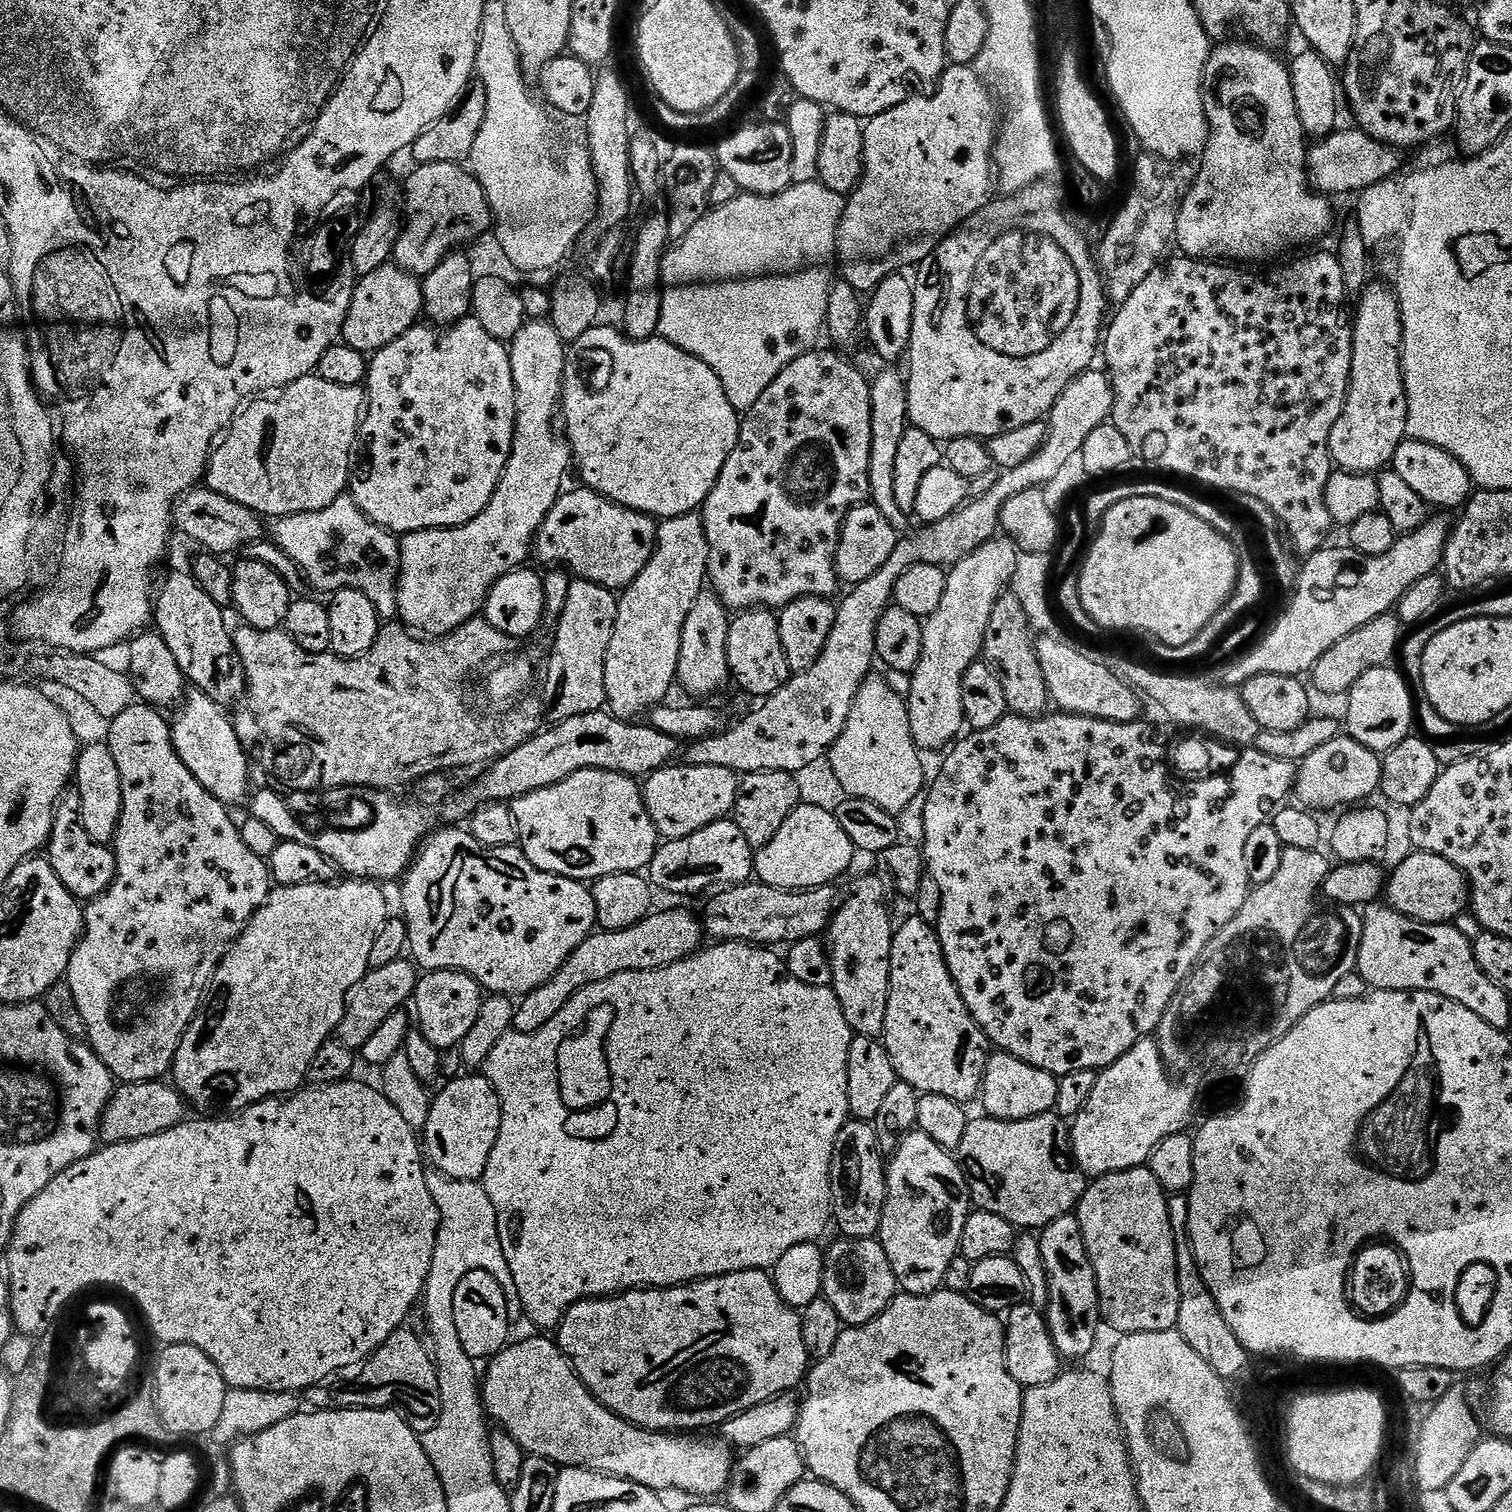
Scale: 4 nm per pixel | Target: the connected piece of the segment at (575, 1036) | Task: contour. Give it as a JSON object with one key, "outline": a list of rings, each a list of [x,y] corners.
{"outline":[[[716,942],[716,943],[713,943],[713,944],[712,944],[712,945],[711,945],[711,946],[712,946],[712,947],[713,947],[713,948],[708,948],[708,947],[705,947],[705,948],[704,948],[704,949],[703,949],[703,951],[701,951],[701,952],[700,952],[700,953],[699,953],[699,954],[697,954],[697,955],[694,955],[694,956],[687,956],[687,958],[686,958],[686,959],[685,959],[685,960],[679,960],[679,962],[678,962],[678,963],[676,963],[676,964],[671,964],[671,965],[670,965],[670,966],[666,966],[666,967],[665,967],[665,968],[659,968],[659,969],[658,969],[658,970],[650,970],[650,971],[649,971],[649,972],[619,972],[619,974],[618,974],[618,975],[617,975],[617,976],[615,976],[615,977],[614,977],[614,978],[606,978],[606,979],[605,979],[605,980],[603,980],[603,981],[602,981],[602,982],[594,982],[594,986],[586,986],[586,987],[585,987],[585,988],[583,988],[583,990],[582,990],[582,991],[580,991],[580,992],[579,992],[579,993],[578,993],[578,994],[574,994],[574,995],[573,995],[573,996],[571,996],[571,997],[570,997],[570,998],[569,998],[569,999],[568,999],[568,1001],[567,1001],[567,1002],[566,1002],[566,1006],[562,1006],[562,1010],[558,1010],[558,1014],[554,1014],[554,1016],[553,1016],[553,1017],[552,1017],[552,1018],[550,1018],[550,1022],[546,1022],[546,1026],[542,1026],[542,1030],[538,1030],[538,1031],[537,1031],[537,1032],[535,1032],[535,1033],[534,1033],[534,1034],[522,1034],[522,1033],[521,1033],[521,1032],[517,1032],[517,1031],[515,1031],[515,1030],[510,1030],[510,1031],[509,1031],[509,1032],[507,1032],[507,1034],[505,1034],[505,1035],[504,1035],[504,1036],[503,1036],[503,1037],[502,1037],[502,1039],[500,1039],[500,1041],[499,1041],[499,1042],[498,1042],[498,1046],[494,1046],[494,1050],[490,1050],[490,1058],[486,1058],[486,1062],[485,1062],[485,1063],[484,1063],[484,1065],[483,1065],[483,1066],[482,1066],[482,1072],[483,1072],[483,1075],[484,1075],[484,1076],[486,1076],[486,1077],[487,1077],[487,1078],[488,1078],[488,1080],[489,1080],[489,1081],[490,1081],[490,1082],[491,1082],[491,1083],[492,1083],[492,1086],[493,1086],[493,1088],[494,1088],[494,1090],[495,1090],[495,1091],[496,1091],[496,1092],[497,1092],[497,1096],[498,1096],[498,1098],[499,1098],[499,1099],[500,1099],[500,1100],[501,1100],[501,1130],[500,1130],[500,1131],[499,1131],[499,1132],[498,1132],[498,1140],[497,1140],[497,1142],[495,1142],[495,1143],[494,1143],[494,1148],[493,1148],[493,1150],[492,1150],[492,1151],[491,1151],[491,1153],[490,1153],[490,1162],[486,1162],[486,1170],[485,1170],[485,1171],[484,1171],[484,1175],[483,1175],[483,1177],[482,1177],[482,1183],[483,1183],[483,1186],[484,1186],[484,1189],[485,1189],[485,1190],[486,1190],[486,1194],[490,1194],[490,1202],[494,1202],[494,1214],[495,1214],[495,1215],[496,1215],[496,1217],[497,1217],[497,1218],[498,1218],[498,1238],[502,1238],[502,1254],[506,1254],[506,1263],[507,1263],[507,1264],[509,1264],[509,1265],[510,1265],[510,1274],[514,1274],[514,1286],[518,1286],[518,1294],[519,1294],[519,1296],[520,1296],[520,1297],[521,1297],[521,1298],[522,1298],[522,1306],[526,1306],[526,1314],[527,1314],[527,1315],[528,1315],[528,1317],[530,1317],[530,1318],[531,1318],[531,1319],[532,1319],[532,1322],[533,1322],[533,1325],[535,1325],[535,1327],[536,1327],[536,1328],[537,1328],[537,1329],[540,1329],[540,1330],[548,1330],[548,1329],[544,1329],[544,1328],[552,1328],[552,1329],[555,1329],[555,1328],[556,1328],[556,1327],[557,1327],[557,1325],[559,1325],[559,1322],[560,1322],[560,1320],[561,1320],[561,1318],[562,1318],[562,1317],[564,1317],[564,1315],[566,1315],[566,1313],[567,1313],[567,1312],[569,1312],[569,1310],[571,1310],[571,1309],[572,1309],[572,1307],[573,1307],[573,1306],[575,1306],[575,1304],[576,1304],[576,1303],[578,1303],[578,1302],[579,1302],[579,1300],[590,1300],[590,1299],[593,1299],[593,1298],[607,1298],[607,1297],[609,1297],[609,1296],[615,1296],[615,1295],[617,1295],[617,1294],[619,1294],[619,1293],[622,1293],[622,1292],[631,1292],[631,1291],[633,1291],[633,1290],[639,1290],[639,1289],[641,1289],[641,1288],[678,1288],[678,1287],[680,1287],[680,1285],[681,1285],[681,1284],[695,1284],[695,1283],[696,1283],[696,1281],[698,1281],[698,1280],[708,1280],[708,1279],[709,1279],[709,1278],[710,1278],[710,1277],[711,1277],[711,1276],[725,1276],[725,1275],[726,1275],[726,1274],[734,1274],[734,1273],[735,1273],[735,1272],[755,1272],[755,1271],[757,1271],[757,1270],[771,1270],[771,1269],[772,1269],[772,1268],[773,1268],[773,1267],[774,1267],[774,1265],[775,1265],[775,1264],[776,1264],[776,1263],[777,1263],[777,1262],[778,1262],[778,1258],[782,1258],[782,1254],[786,1254],[786,1250],[791,1250],[791,1249],[792,1249],[792,1248],[793,1248],[793,1246],[798,1246],[798,1245],[799,1245],[799,1244],[810,1244],[810,1243],[813,1243],[813,1242],[816,1242],[816,1241],[819,1241],[819,1240],[820,1240],[820,1239],[821,1239],[821,1238],[820,1238],[820,1237],[819,1237],[819,1236],[820,1236],[820,1235],[822,1235],[822,1234],[823,1234],[823,1232],[824,1232],[824,1231],[826,1231],[826,1230],[827,1230],[827,1228],[828,1228],[828,1224],[829,1224],[829,1228],[830,1228],[830,1225],[831,1225],[831,1224],[832,1224],[832,1223],[833,1223],[833,1219],[832,1219],[832,1159],[833,1159],[833,1158],[834,1158],[834,1142],[838,1142],[838,1134],[839,1134],[839,1133],[840,1133],[840,1131],[841,1131],[841,1130],[842,1130],[842,1126],[843,1126],[843,1125],[844,1125],[844,1124],[847,1124],[847,1123],[848,1123],[848,1121],[849,1121],[849,1119],[850,1119],[850,1113],[849,1113],[849,1111],[848,1111],[848,1087],[847,1087],[847,1086],[846,1086],[846,1074],[847,1074],[847,1073],[848,1073],[848,1059],[849,1059],[849,1058],[850,1058],[850,1046],[851,1046],[851,1045],[852,1045],[852,1038],[853,1038],[853,1035],[854,1035],[854,1034],[853,1034],[853,1033],[852,1033],[852,1031],[851,1031],[851,1030],[850,1030],[850,1026],[849,1026],[849,1025],[848,1025],[848,1023],[847,1023],[847,1022],[846,1022],[846,1014],[842,1014],[842,1006],[841,1006],[841,1005],[840,1005],[840,1003],[839,1003],[839,1002],[838,1002],[838,998],[837,998],[837,997],[836,997],[836,993],[835,993],[835,991],[833,991],[833,989],[832,989],[832,988],[823,988],[823,987],[822,987],[822,986],[806,986],[806,982],[798,982],[798,981],[797,981],[797,980],[796,980],[796,979],[795,979],[795,978],[793,978],[793,976],[790,976],[790,975],[788,975],[788,966],[787,966],[787,963],[785,963],[785,961],[784,961],[784,960],[783,960],[783,959],[782,959],[782,956],[781,956],[781,953],[780,953],[780,956],[779,956],[779,954],[778,954],[778,953],[776,953],[776,952],[779,952],[779,951],[776,951],[776,950],[773,950],[773,949],[772,949],[772,948],[771,948],[771,947],[768,947],[768,946],[757,946],[757,945],[755,945],[755,944],[750,944],[750,943],[747,943],[747,942]]]}

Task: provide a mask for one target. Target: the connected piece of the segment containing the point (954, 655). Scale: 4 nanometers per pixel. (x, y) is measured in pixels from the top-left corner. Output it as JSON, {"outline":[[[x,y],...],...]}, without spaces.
{"outline":[[[993,538],[982,546],[978,546],[978,550],[974,550],[974,554],[951,565],[946,582],[946,594],[942,594],[942,602],[938,605],[938,610],[934,610],[934,614],[930,614],[923,621],[922,654],[920,661],[916,663],[916,667],[910,673],[912,685],[909,686],[908,692],[906,691],[906,699],[912,737],[917,748],[925,753],[936,752],[939,748],[944,747],[947,749],[965,731],[962,678],[966,674],[966,670],[970,670],[970,666],[981,659],[986,630],[990,626],[990,614],[994,610],[998,598],[1005,591],[1006,582],[1011,581],[1012,576],[1016,573],[1017,559],[1018,549],[1014,541],[1010,539]]]}

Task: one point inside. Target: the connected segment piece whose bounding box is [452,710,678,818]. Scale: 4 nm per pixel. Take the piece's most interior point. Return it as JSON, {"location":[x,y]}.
{"location":[594,740]}

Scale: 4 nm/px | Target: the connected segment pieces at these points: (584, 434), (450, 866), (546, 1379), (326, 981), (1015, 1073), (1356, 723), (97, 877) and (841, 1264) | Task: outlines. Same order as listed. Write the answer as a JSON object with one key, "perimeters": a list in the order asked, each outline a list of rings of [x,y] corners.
{"perimeters":[[[[597,326],[586,330],[586,334],[582,334],[582,338],[571,341],[570,348],[573,353],[575,353],[574,351],[580,352],[580,364],[572,362],[564,369],[562,428],[566,433],[568,445],[572,447],[575,471],[580,471],[580,476],[584,479],[581,480],[583,487],[591,488],[593,492],[607,496],[609,500],[622,505],[623,508],[629,508],[635,512],[645,512],[648,516],[659,518],[661,521],[681,516],[687,512],[696,512],[714,490],[714,486],[722,474],[722,466],[726,466],[726,458],[730,458],[734,446],[738,446],[740,437],[741,413],[736,412],[734,406],[730,406],[730,398],[726,398],[726,390],[722,386],[722,382],[718,382],[718,374],[714,374],[714,370],[710,370],[710,366],[706,366],[706,362],[694,358],[694,354],[674,346],[669,340],[665,340],[659,335],[654,335],[648,340],[631,340],[619,327]]],[[[444,828],[441,832],[439,830],[433,831],[428,839],[423,841],[411,868],[404,873],[403,884],[404,889],[400,892],[400,900],[404,903],[402,919],[408,925],[408,948],[410,949],[411,959],[424,972],[439,972],[442,968],[448,968],[452,972],[464,972],[468,976],[473,976],[480,983],[481,989],[488,994],[513,998],[527,996],[529,992],[533,992],[534,989],[548,981],[560,969],[562,962],[566,962],[566,958],[570,958],[570,954],[574,954],[574,950],[578,950],[578,946],[582,946],[584,939],[592,935],[597,927],[596,907],[594,906],[592,890],[585,881],[571,880],[553,872],[538,870],[526,858],[526,854],[520,851],[519,847],[487,848],[482,846],[482,842],[475,840],[471,832],[467,830],[459,832],[456,828]]],[[[536,1334],[529,1340],[509,1343],[498,1355],[491,1357],[487,1365],[488,1373],[482,1376],[482,1399],[484,1411],[493,1421],[496,1420],[503,1431],[509,1432],[525,1454],[541,1456],[553,1460],[558,1466],[566,1468],[588,1468],[591,1472],[605,1472],[623,1480],[633,1480],[642,1486],[659,1490],[677,1487],[688,1491],[696,1498],[716,1498],[727,1493],[732,1483],[734,1449],[727,1440],[708,1436],[712,1434],[673,1434],[671,1432],[649,1432],[639,1428],[629,1420],[611,1412],[587,1386],[561,1350],[555,1339],[544,1334]]],[[[344,878],[339,883],[303,884],[285,888],[276,886],[268,893],[264,905],[249,918],[248,924],[244,927],[244,933],[236,939],[235,944],[226,954],[226,958],[222,958],[218,970],[212,976],[210,995],[190,1022],[172,1063],[170,1076],[174,1081],[174,1087],[191,1107],[193,1104],[200,1111],[197,1113],[207,1113],[204,1111],[208,1107],[212,1107],[217,1108],[220,1111],[217,1113],[220,1114],[239,1114],[262,1100],[283,1098],[297,1091],[305,1083],[310,1070],[310,1062],[314,1062],[314,1054],[318,1054],[320,1047],[339,1029],[352,989],[358,986],[358,982],[362,982],[364,975],[372,968],[370,950],[374,950],[374,942],[378,938],[378,934],[390,919],[388,900],[380,888],[383,887],[379,883],[370,880]]],[[[997,1051],[989,1055],[986,1074],[984,1075],[984,1085],[980,1088],[979,1099],[984,1100],[984,1108],[989,1117],[994,1120],[1025,1120],[1041,1116],[1053,1111],[1058,1098],[1057,1077],[1052,1076],[1046,1070],[1038,1070],[1038,1066],[1030,1066],[1018,1058],[1014,1058],[1008,1052]]],[[[1392,666],[1383,668],[1371,668],[1354,682],[1354,686],[1346,694],[1348,700],[1348,724],[1346,720],[1346,732],[1352,739],[1357,740],[1362,746],[1366,746],[1372,752],[1385,754],[1398,746],[1404,739],[1410,736],[1412,728],[1412,692],[1409,681],[1403,671],[1392,669]]],[[[75,790],[65,791],[56,805],[56,817],[46,845],[46,859],[54,874],[58,874],[62,886],[66,886],[66,890],[81,902],[98,899],[114,882],[116,853],[109,845],[94,842],[94,838],[86,834],[86,826],[80,821],[80,796]]],[[[836,1238],[832,1245],[827,1245],[824,1258],[824,1290],[823,1299],[838,1310],[840,1319],[848,1326],[863,1326],[869,1324],[878,1314],[888,1309],[888,1304],[898,1295],[896,1275],[890,1266],[890,1258],[886,1258],[886,1250],[880,1245],[879,1239],[849,1240]]]]}

